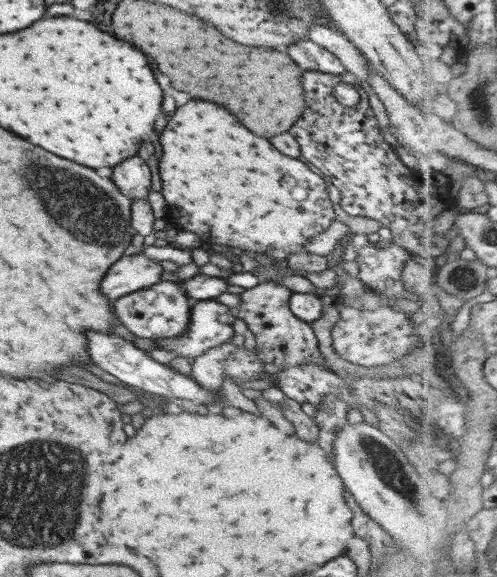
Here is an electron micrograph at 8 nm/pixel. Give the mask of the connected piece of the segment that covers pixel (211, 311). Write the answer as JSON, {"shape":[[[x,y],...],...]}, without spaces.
{"shape":[[[197,300],[193,302],[190,313],[190,326],[188,332],[180,337],[166,337],[164,339],[152,339],[158,344],[158,349],[167,349],[183,356],[188,361],[194,361],[196,356],[202,356],[206,350],[214,348],[232,339],[234,336],[233,324],[237,316],[235,310],[217,300]]]}

